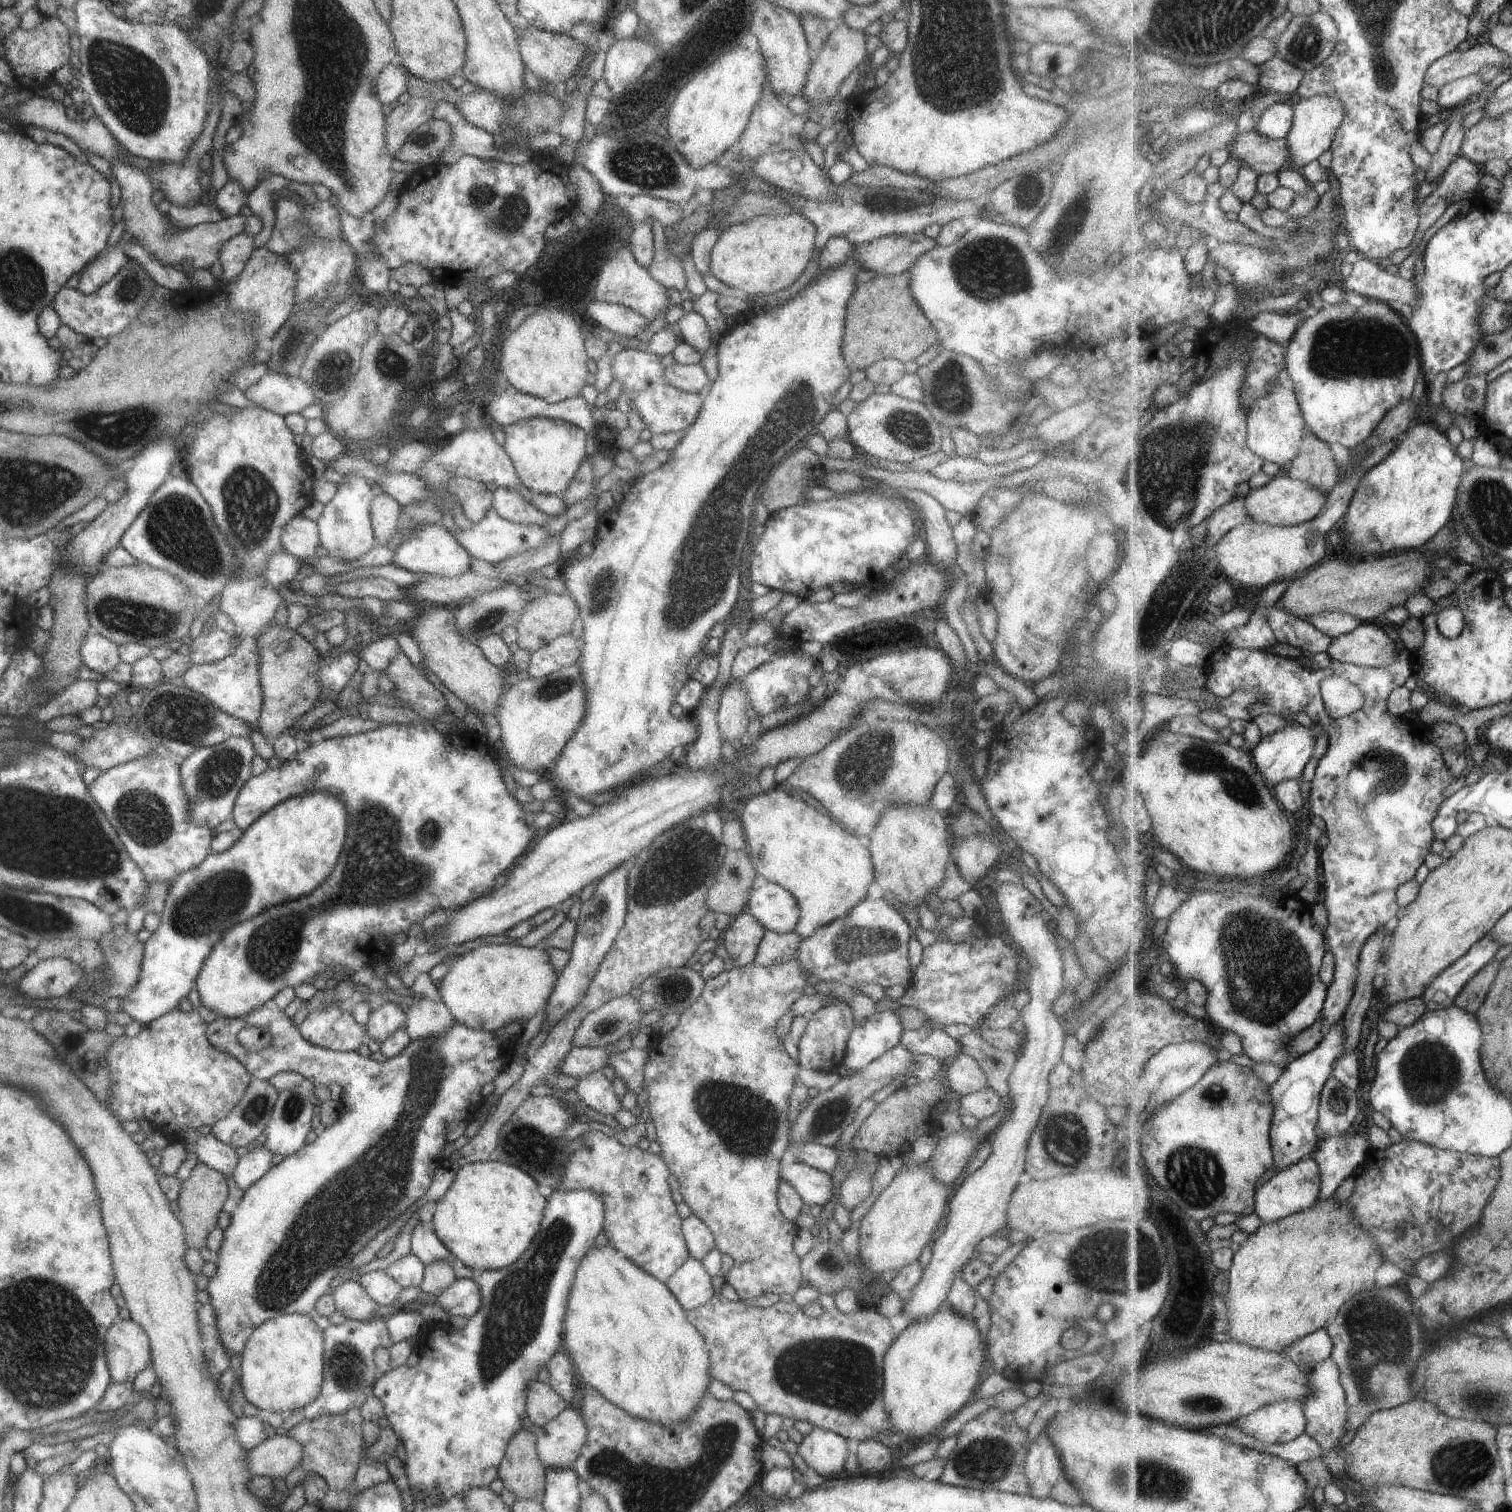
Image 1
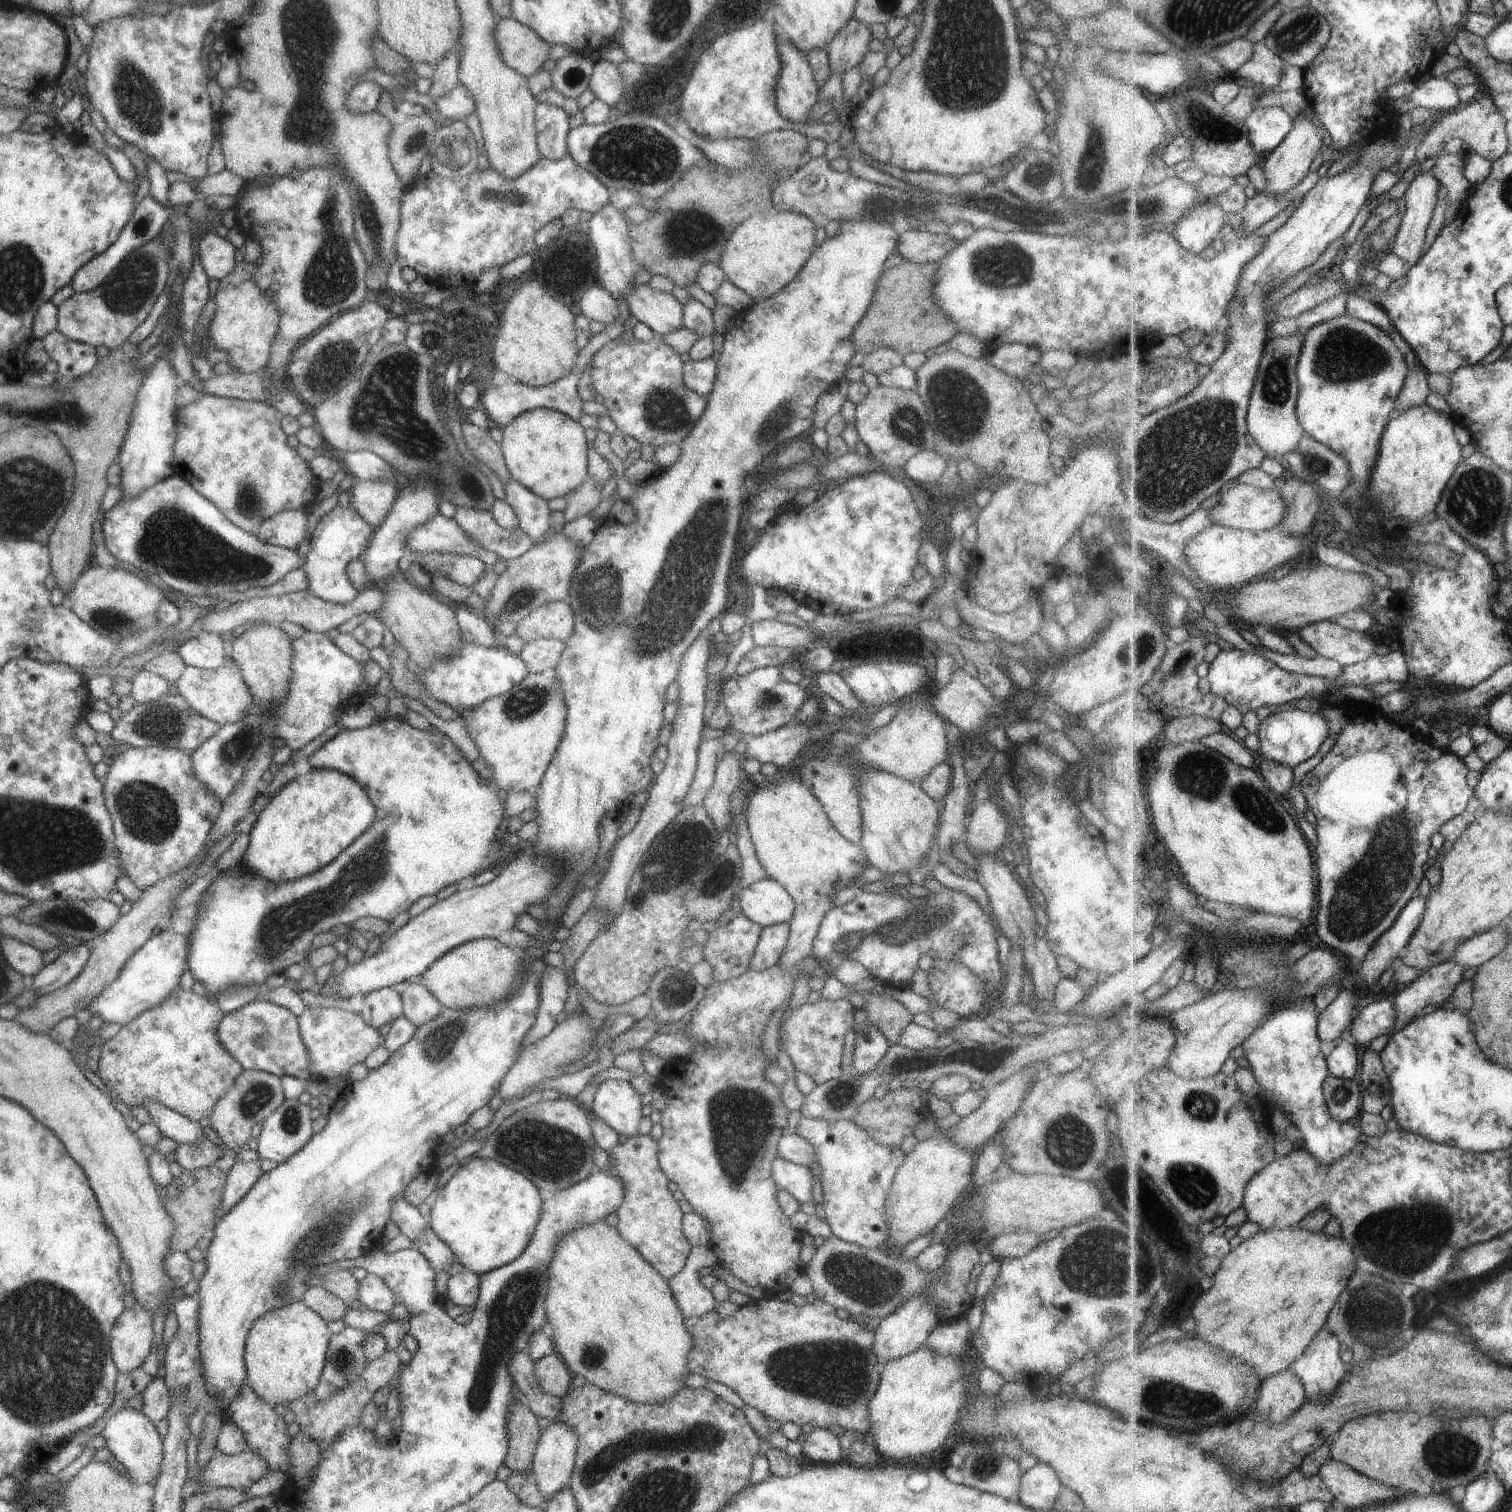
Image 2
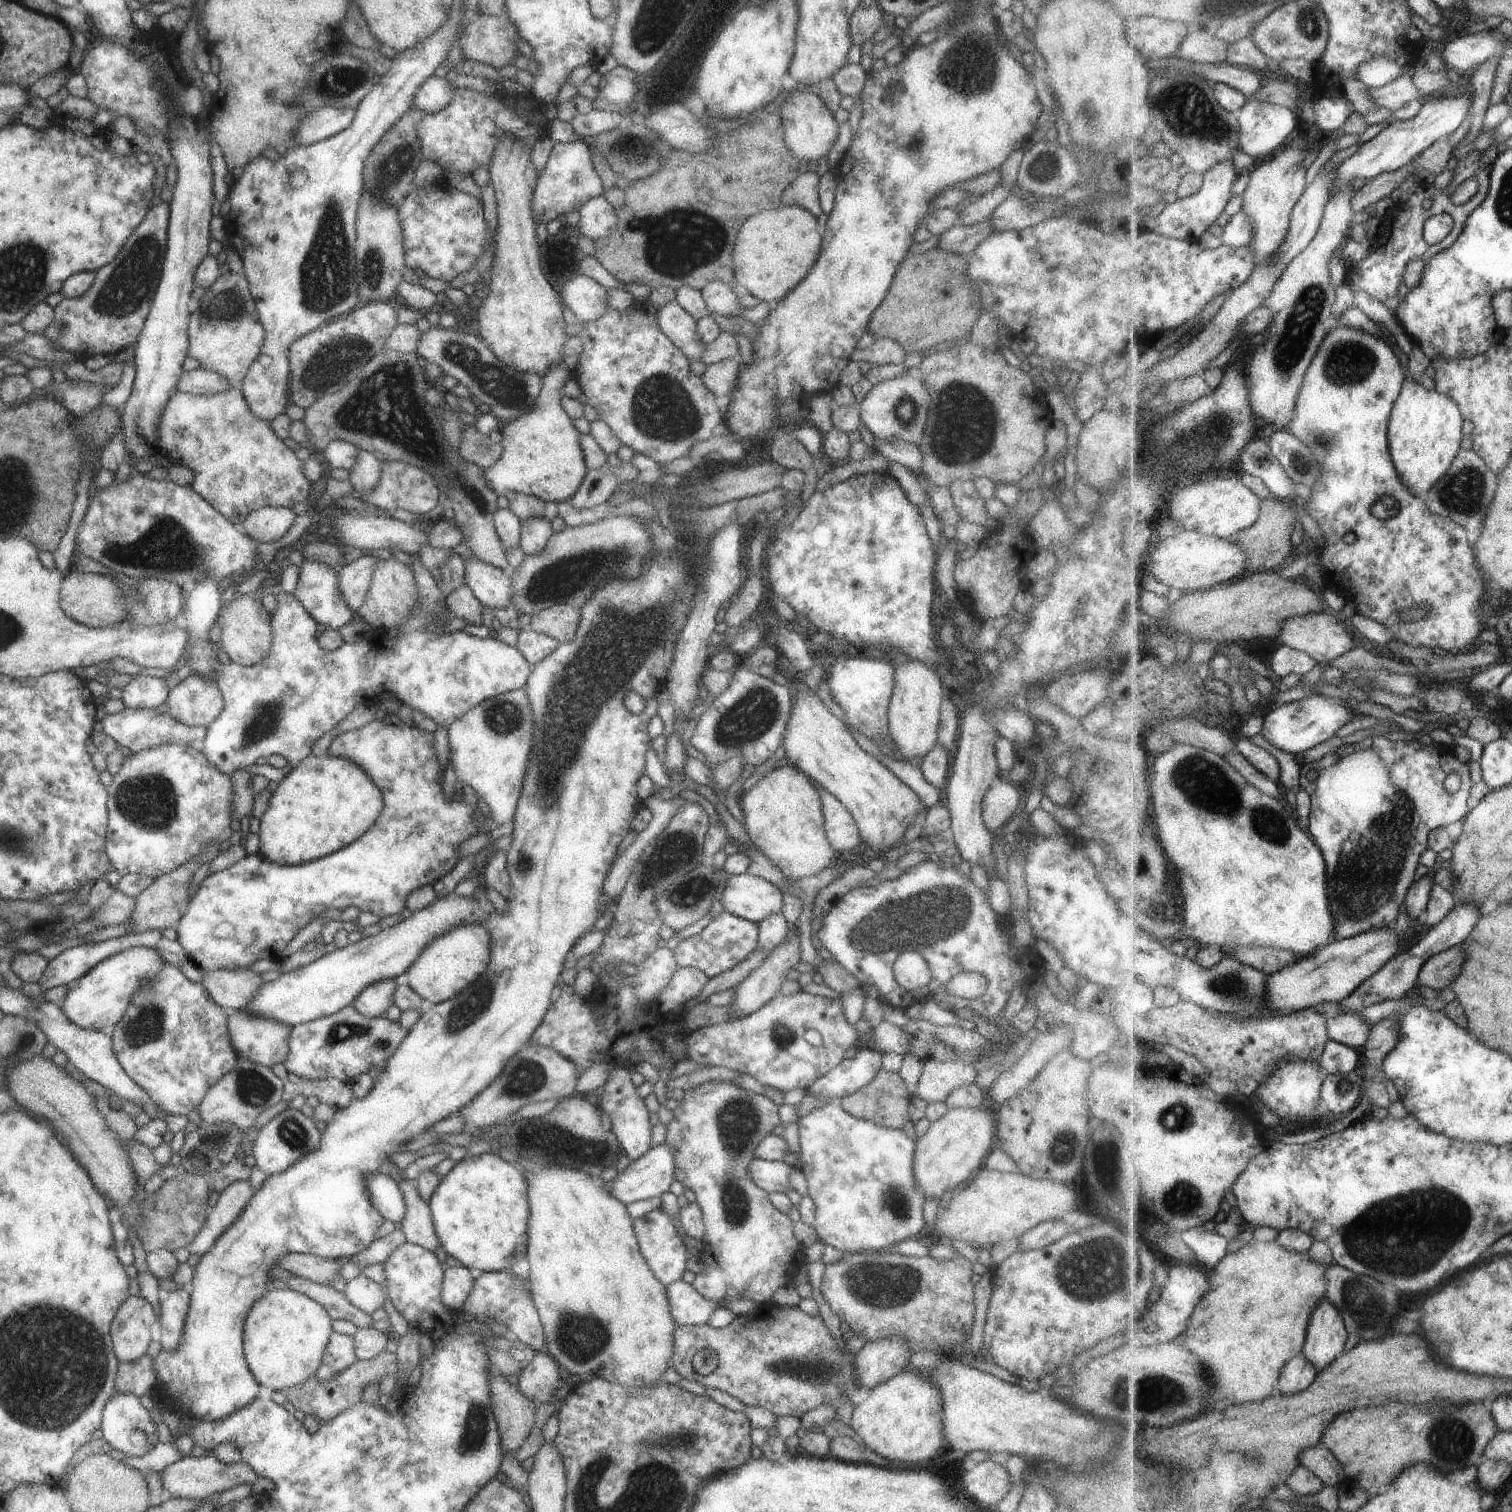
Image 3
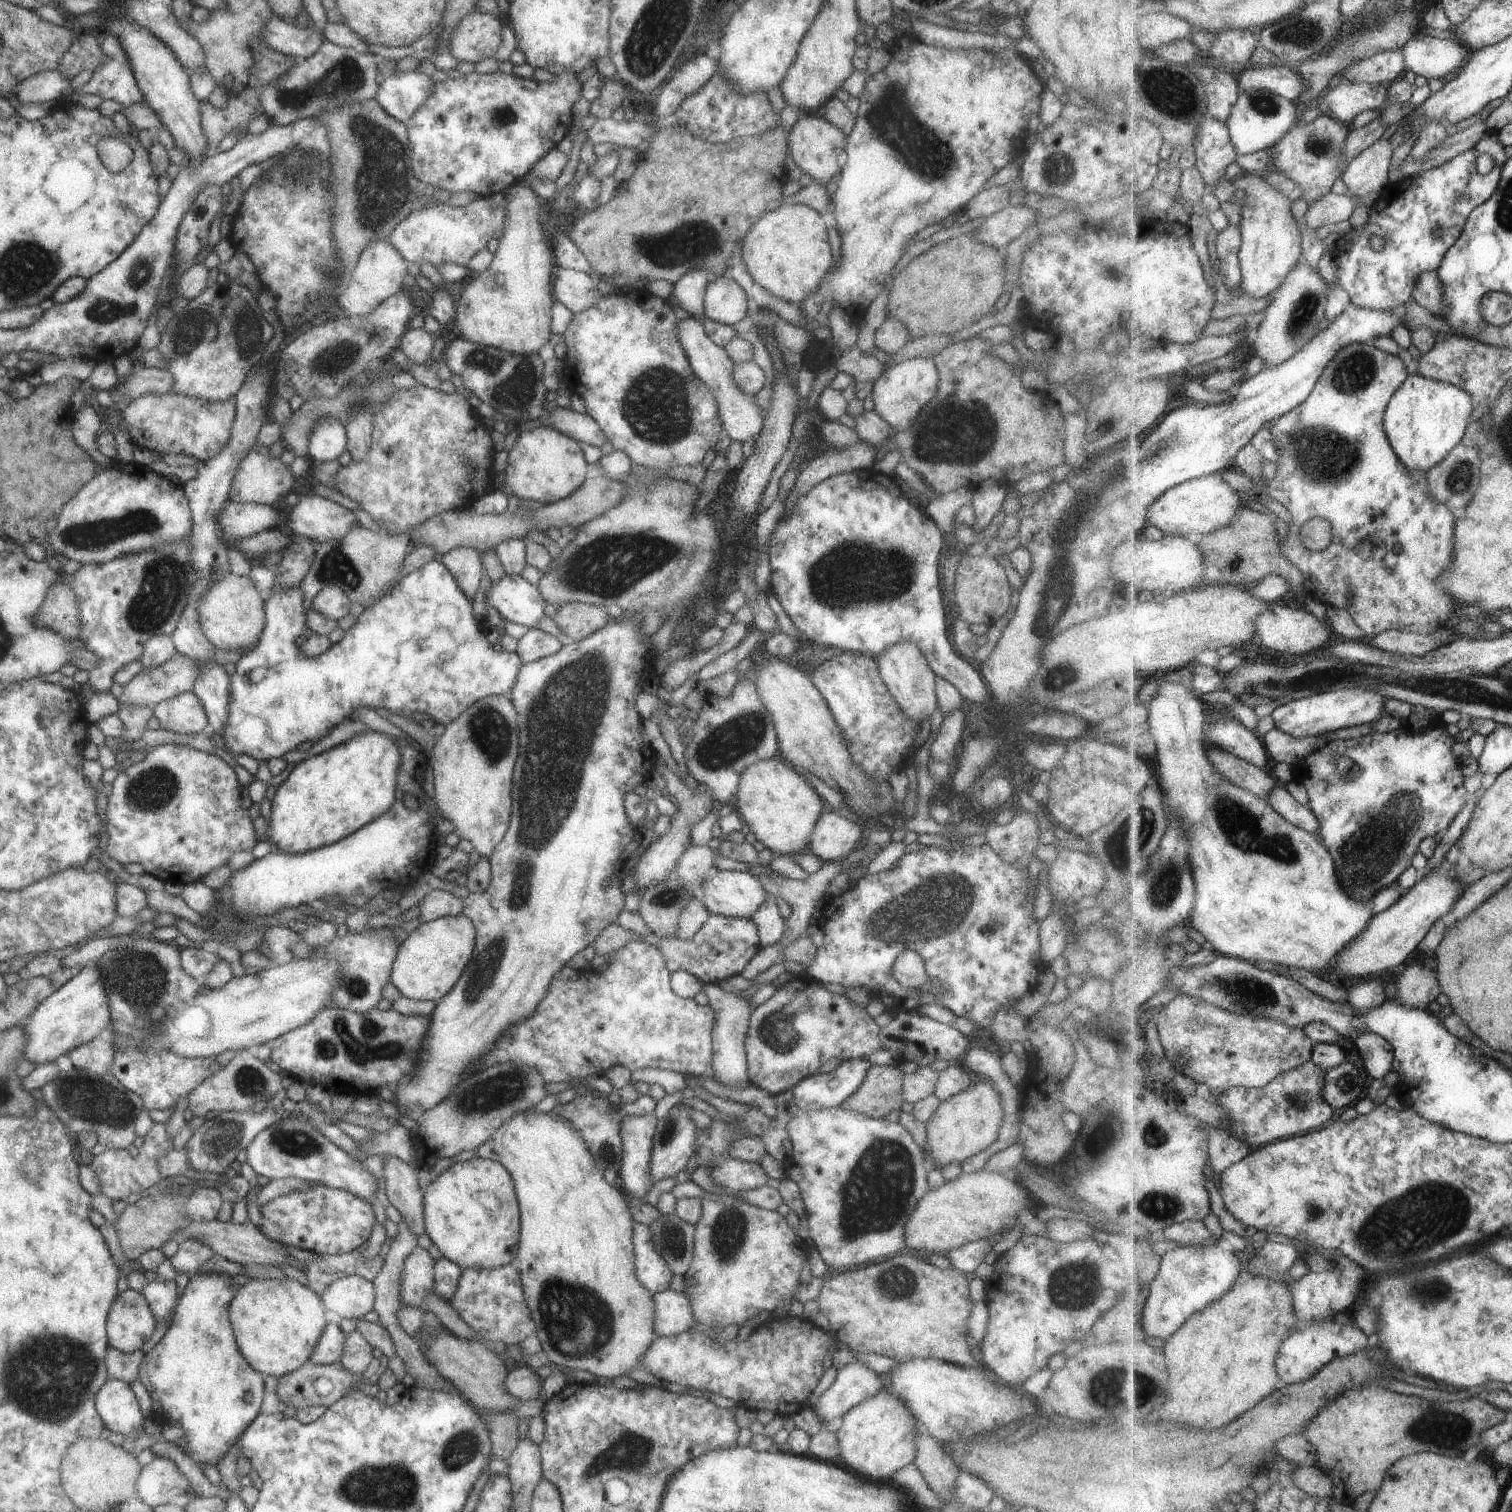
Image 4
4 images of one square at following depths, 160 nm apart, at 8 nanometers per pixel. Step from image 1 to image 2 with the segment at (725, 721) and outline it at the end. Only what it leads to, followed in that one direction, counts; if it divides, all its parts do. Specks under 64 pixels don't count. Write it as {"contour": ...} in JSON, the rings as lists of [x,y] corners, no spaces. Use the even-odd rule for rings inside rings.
{"contour":[[[733,751],[723,754],[717,762],[715,762],[715,772],[713,782],[703,801],[700,803],[707,813],[707,816],[715,830],[717,836],[723,829],[729,828],[731,821],[729,812],[729,794],[739,785],[744,777],[741,755],[735,754]]]}

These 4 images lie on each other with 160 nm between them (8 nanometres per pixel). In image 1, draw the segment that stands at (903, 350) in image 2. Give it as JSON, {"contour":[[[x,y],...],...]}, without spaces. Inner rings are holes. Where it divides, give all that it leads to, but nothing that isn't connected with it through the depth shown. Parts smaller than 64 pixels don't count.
{"contour":[[[909,272],[893,275],[876,275],[865,283],[859,283],[847,300],[845,308],[843,338],[841,338],[841,357],[849,371],[862,369],[865,371],[873,362],[881,358],[893,358],[900,362],[914,361],[922,351],[937,344],[935,330],[921,313],[919,304],[913,300],[909,290]]]}

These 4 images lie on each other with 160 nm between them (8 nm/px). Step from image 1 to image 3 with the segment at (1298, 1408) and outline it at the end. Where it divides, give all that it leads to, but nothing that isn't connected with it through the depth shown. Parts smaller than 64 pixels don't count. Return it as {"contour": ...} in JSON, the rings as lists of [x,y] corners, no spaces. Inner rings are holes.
{"contour":[[[1297,1354],[1285,1364],[1284,1371],[1279,1380],[1280,1390],[1277,1393],[1298,1394],[1307,1390],[1317,1379],[1317,1368],[1307,1354]]]}

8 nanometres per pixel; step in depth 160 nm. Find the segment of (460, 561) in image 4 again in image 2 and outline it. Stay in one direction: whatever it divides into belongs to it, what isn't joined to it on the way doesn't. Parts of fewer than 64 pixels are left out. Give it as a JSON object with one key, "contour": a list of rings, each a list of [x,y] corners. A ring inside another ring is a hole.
{"contour":[[[457,603],[452,605],[451,612],[455,614],[455,622],[457,622],[462,639],[471,644],[479,644],[479,646],[495,647],[497,645],[493,636],[494,630],[476,610],[468,608],[463,603]]]}

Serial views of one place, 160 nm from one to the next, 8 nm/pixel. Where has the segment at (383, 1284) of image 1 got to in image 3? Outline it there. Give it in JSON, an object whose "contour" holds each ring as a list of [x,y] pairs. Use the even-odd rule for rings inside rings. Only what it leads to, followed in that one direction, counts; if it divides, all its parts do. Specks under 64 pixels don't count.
{"contour":[[[361,1275],[345,1281],[341,1294],[353,1308],[357,1308],[364,1314],[371,1315],[386,1303],[384,1288]]]}

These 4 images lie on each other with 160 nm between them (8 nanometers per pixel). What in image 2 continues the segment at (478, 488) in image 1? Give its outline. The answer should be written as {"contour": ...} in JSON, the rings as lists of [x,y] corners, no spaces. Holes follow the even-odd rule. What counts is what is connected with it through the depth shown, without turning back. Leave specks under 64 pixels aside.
{"contour":[[[467,506],[456,508],[453,522],[481,549],[497,554],[503,561],[521,556],[533,545],[529,536],[525,536],[518,527],[515,530],[500,528],[491,518],[491,513],[484,510]]]}

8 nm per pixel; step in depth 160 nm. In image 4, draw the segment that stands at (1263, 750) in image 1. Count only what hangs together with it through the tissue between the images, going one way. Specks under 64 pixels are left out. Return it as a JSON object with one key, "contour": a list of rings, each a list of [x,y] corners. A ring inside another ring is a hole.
{"contour":[[[1363,687],[1333,689],[1308,697],[1297,695],[1285,704],[1275,707],[1270,716],[1275,720],[1277,729],[1296,739],[1319,738],[1327,732],[1375,721],[1385,714],[1383,706],[1387,699],[1381,693]]]}

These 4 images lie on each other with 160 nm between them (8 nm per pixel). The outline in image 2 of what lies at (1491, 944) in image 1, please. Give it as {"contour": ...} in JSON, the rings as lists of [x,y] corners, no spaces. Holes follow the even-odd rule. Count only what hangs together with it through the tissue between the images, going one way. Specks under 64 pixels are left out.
{"contour":[[[1445,962],[1425,971],[1409,986],[1406,986],[1395,998],[1395,1032],[1389,1034],[1391,1038],[1397,1032],[1401,1032],[1415,1018],[1422,1015],[1422,1010],[1427,1006],[1441,1004],[1450,1001],[1455,988],[1461,985],[1465,978],[1467,968],[1457,962]]]}

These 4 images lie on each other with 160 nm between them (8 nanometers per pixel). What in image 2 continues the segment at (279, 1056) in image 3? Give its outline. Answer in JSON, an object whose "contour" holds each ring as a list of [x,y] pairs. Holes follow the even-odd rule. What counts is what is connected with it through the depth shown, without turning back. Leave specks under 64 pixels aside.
{"contour":[[[253,1001],[225,1013],[217,1024],[217,1040],[237,1063],[246,1070],[264,1071],[279,1078],[284,1075],[311,1079],[309,1056],[298,1036],[298,1018],[289,1010],[265,1001]]]}

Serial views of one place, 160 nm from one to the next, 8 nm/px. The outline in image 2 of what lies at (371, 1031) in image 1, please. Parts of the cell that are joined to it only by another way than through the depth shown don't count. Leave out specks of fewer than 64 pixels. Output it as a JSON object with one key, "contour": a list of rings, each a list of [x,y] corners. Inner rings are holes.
{"contour":[[[393,986],[373,990],[364,997],[363,1007],[358,1014],[368,1026],[378,1029],[402,1016],[399,995]]]}

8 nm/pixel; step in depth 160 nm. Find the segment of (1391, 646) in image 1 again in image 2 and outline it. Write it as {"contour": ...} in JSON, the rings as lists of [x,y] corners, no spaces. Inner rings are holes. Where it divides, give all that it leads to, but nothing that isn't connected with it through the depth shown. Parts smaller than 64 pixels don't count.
{"contour":[[[1331,620],[1309,624],[1309,626],[1305,626],[1302,630],[1297,630],[1297,632],[1299,632],[1299,638],[1303,638],[1303,642],[1309,642],[1313,646],[1317,655],[1331,658],[1331,660],[1339,662],[1343,667],[1363,662],[1363,660],[1376,655],[1377,650],[1379,650],[1379,642],[1370,633],[1348,630],[1341,624],[1336,624],[1335,621]]]}

